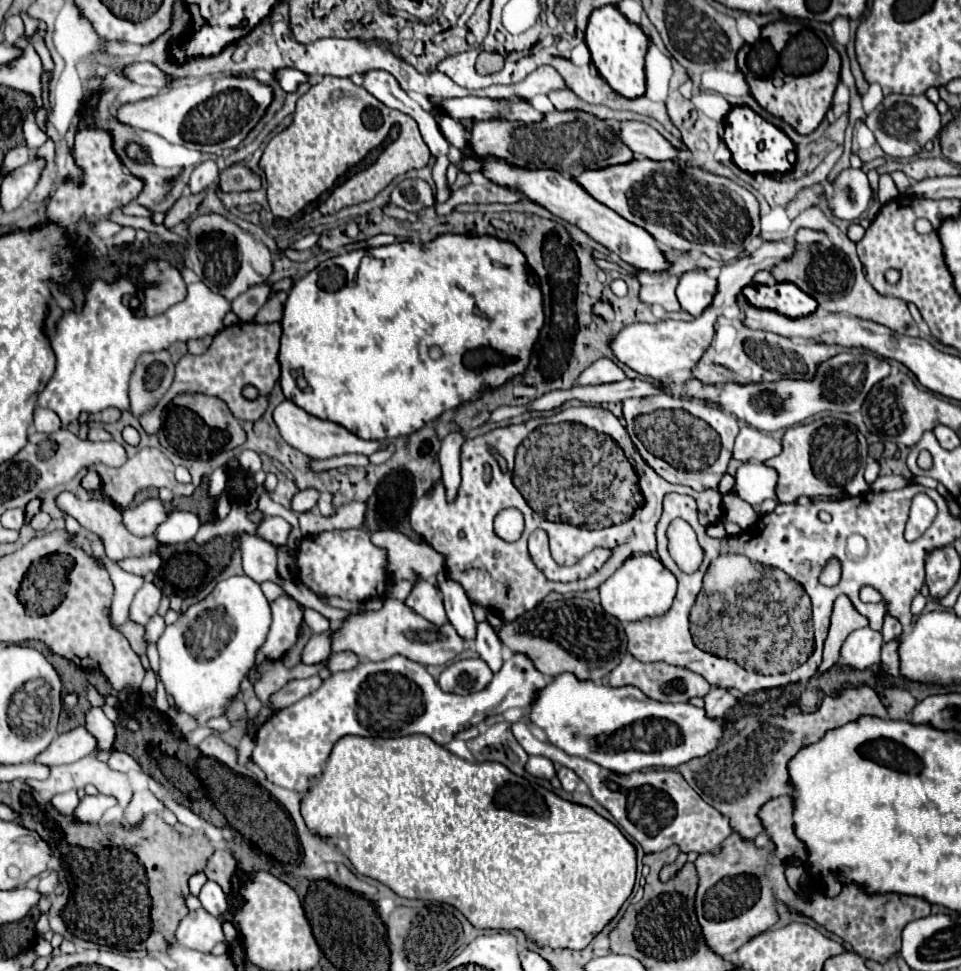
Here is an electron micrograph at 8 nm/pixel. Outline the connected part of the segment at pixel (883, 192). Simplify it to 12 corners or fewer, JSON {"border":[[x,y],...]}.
{"border":[[888,173],[880,175],[878,195],[894,199],[898,189]]}

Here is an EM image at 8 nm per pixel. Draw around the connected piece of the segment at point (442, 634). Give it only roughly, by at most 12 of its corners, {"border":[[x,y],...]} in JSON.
{"border":[[404,601],[350,613],[334,651],[444,665],[464,651],[452,625],[436,629]]}

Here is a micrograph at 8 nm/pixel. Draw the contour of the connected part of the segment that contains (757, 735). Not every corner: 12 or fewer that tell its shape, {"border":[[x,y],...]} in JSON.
{"border":[[872,687],[814,713],[752,715],[678,767],[746,841],[756,809],[790,795],[786,763],[856,717],[886,719]]}

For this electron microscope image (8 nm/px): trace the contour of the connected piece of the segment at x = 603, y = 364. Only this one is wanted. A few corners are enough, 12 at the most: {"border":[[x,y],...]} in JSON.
{"border":[[612,359],[594,361],[576,385],[622,381],[626,375]]}

